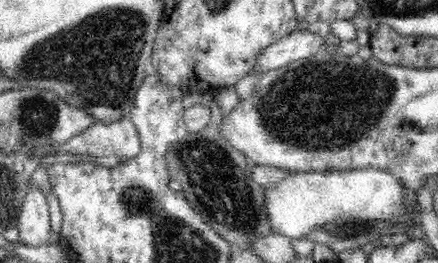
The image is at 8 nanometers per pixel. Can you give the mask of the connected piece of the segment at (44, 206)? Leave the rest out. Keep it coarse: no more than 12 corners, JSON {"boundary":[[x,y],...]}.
{"boundary":[[27,180],[17,226],[27,247],[50,244],[48,197]]}

